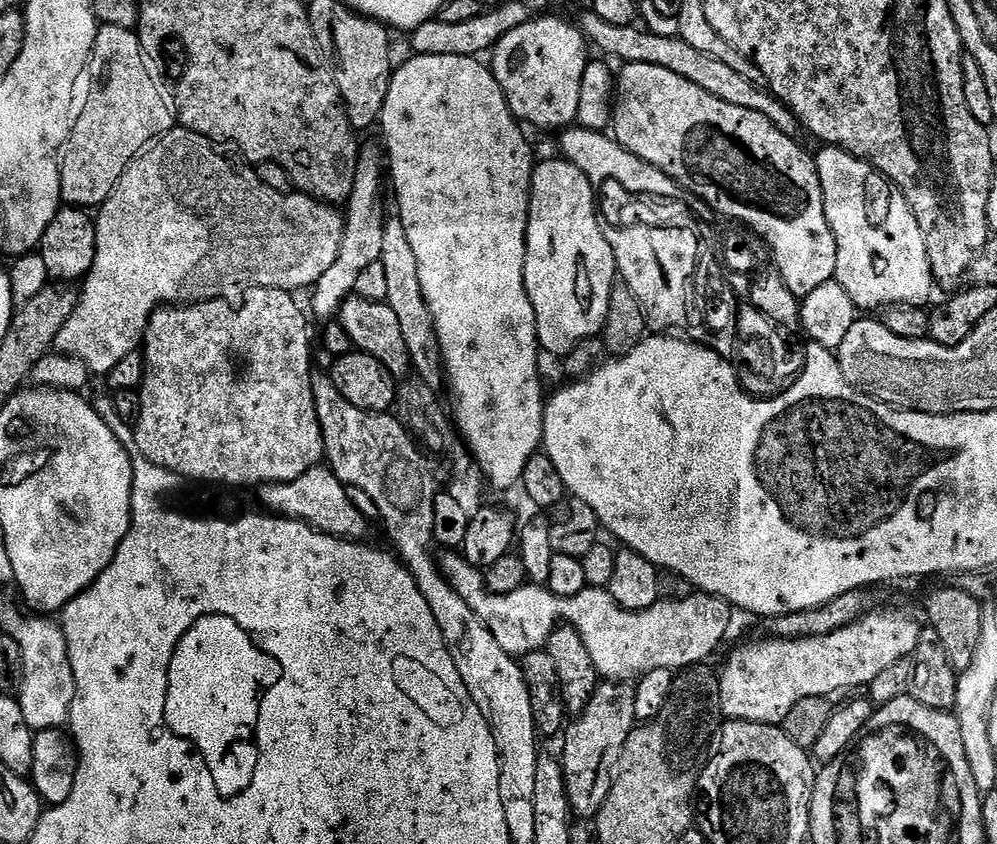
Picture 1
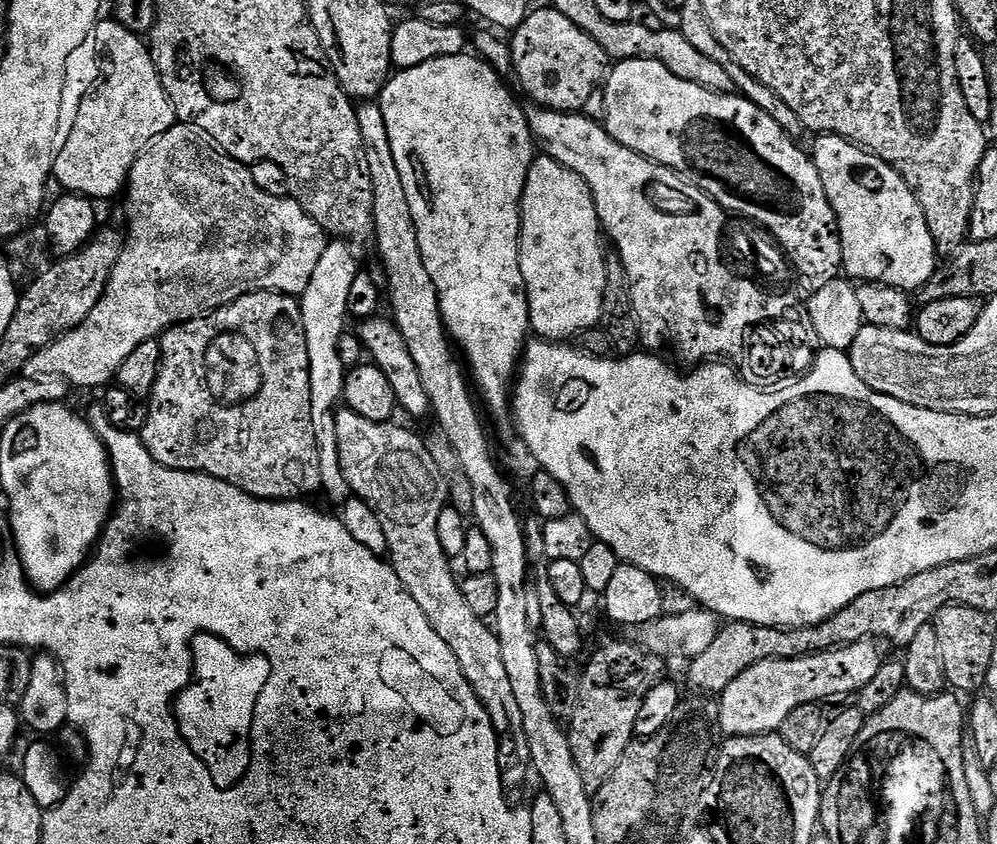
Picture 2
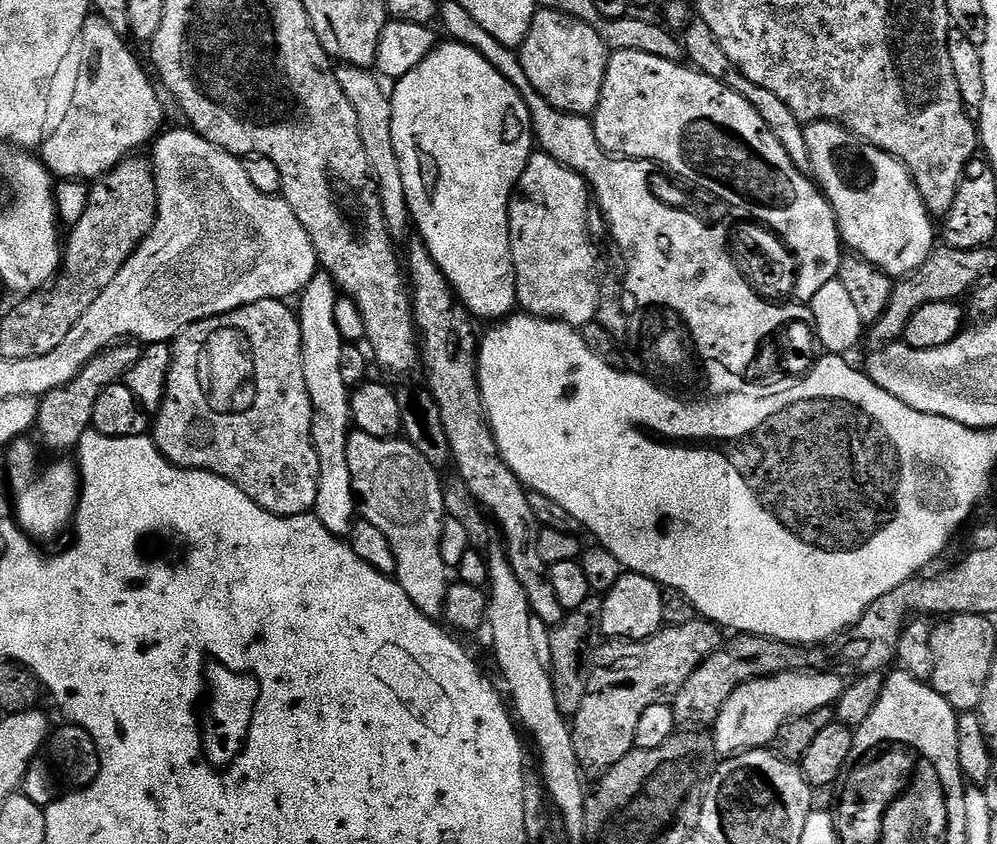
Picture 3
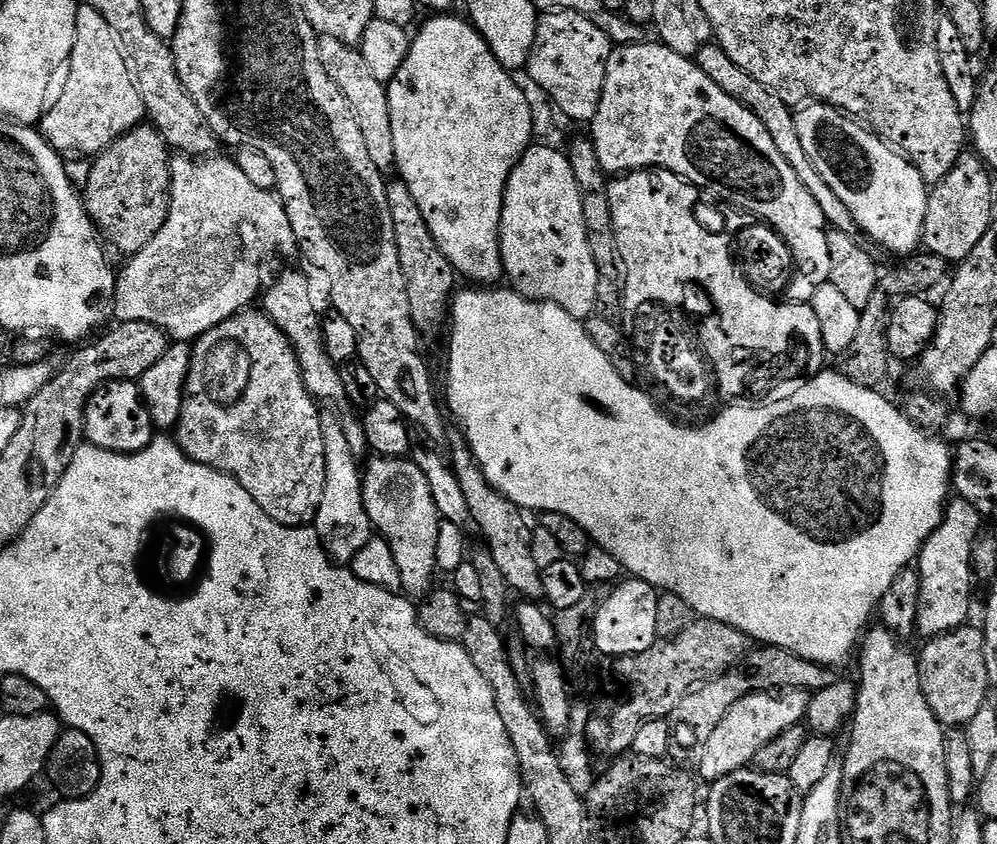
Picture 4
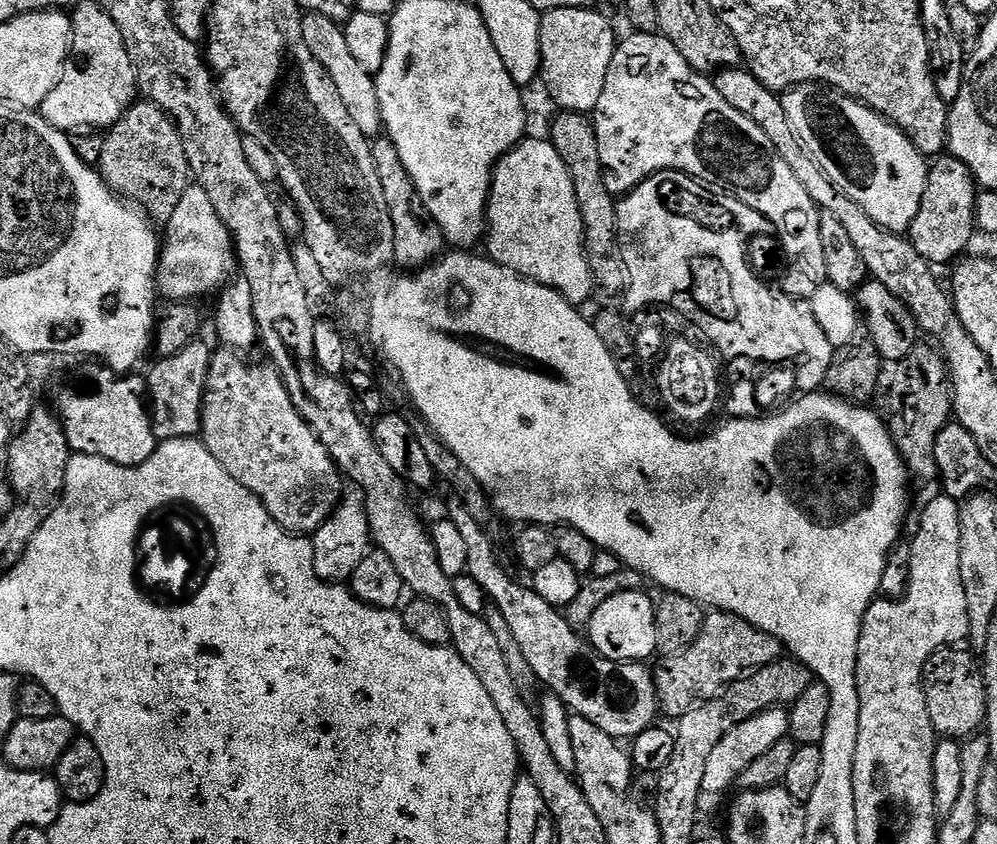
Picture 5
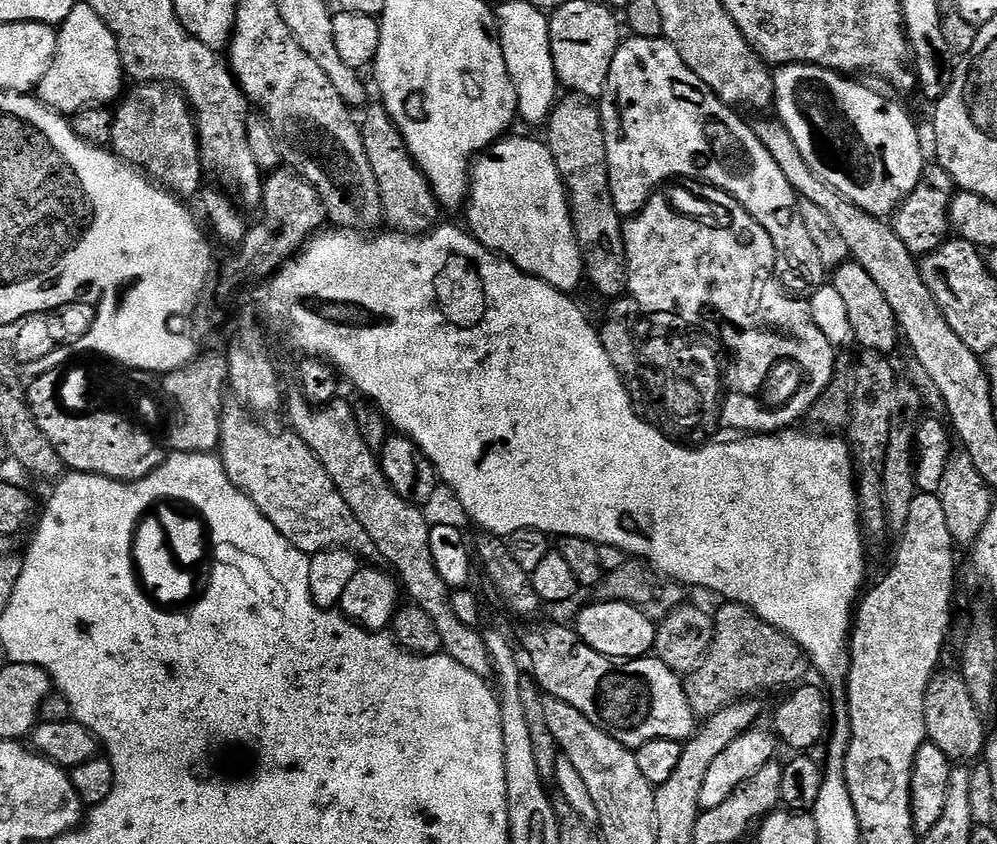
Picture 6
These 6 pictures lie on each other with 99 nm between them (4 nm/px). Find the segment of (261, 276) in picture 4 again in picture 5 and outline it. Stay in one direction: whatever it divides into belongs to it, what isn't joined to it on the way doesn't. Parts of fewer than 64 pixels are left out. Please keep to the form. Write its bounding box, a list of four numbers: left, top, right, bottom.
[156,186,238,302]

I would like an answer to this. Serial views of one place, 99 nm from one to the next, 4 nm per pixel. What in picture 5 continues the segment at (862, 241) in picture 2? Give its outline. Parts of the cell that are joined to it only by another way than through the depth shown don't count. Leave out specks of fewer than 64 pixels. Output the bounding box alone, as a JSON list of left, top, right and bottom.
[782,84,930,233]

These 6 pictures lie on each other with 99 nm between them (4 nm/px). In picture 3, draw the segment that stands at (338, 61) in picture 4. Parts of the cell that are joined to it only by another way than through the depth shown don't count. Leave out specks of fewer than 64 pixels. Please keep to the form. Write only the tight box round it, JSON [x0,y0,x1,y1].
[336,64,412,242]

